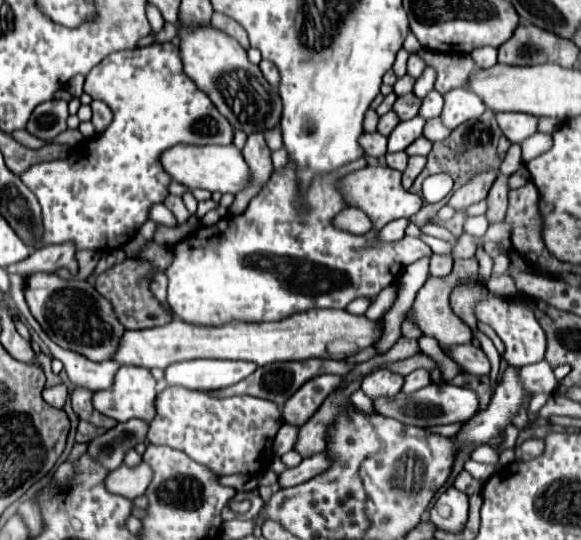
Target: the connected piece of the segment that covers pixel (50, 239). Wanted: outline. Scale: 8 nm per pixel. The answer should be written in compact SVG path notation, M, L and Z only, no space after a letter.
M153 43L149 47L137 47L113 53L105 57L85 79L85 91L93 99L105 101L113 111L113 121L99 137L89 143L77 145L67 159L37 163L27 169L21 181L35 193L43 209L43 239L41 243L65 243L73 241L77 249L105 249L117 247L129 241L139 227L147 221L149 207L167 197L167 185L171 177L165 175L159 155L177 145L207 145L207 143L233 143L233 127L217 111L211 99L197 89L197 85L185 75L179 49L171 43Z

